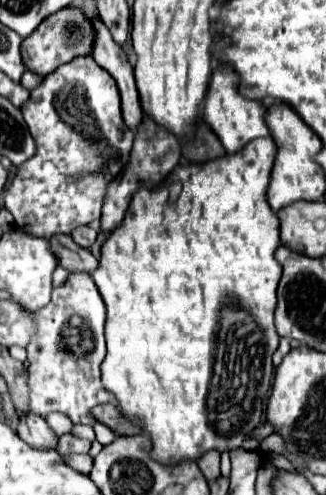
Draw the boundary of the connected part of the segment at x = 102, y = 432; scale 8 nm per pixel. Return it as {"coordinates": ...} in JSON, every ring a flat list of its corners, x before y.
{"coordinates":[[94,421,94,423,92,423,92,427,94,427,94,431,96,431,96,439,98,439,102,445,106,445,108,441,112,441,112,439,114,439,114,431,112,431,110,427,106,427,104,423]]}

